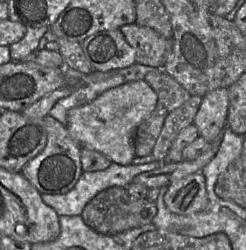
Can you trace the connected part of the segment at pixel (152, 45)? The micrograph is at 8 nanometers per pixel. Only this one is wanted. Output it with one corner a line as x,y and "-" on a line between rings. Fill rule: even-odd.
136,23
122,26
121,33
135,51
135,62
153,68
163,68
168,62
173,38
167,39
149,27

